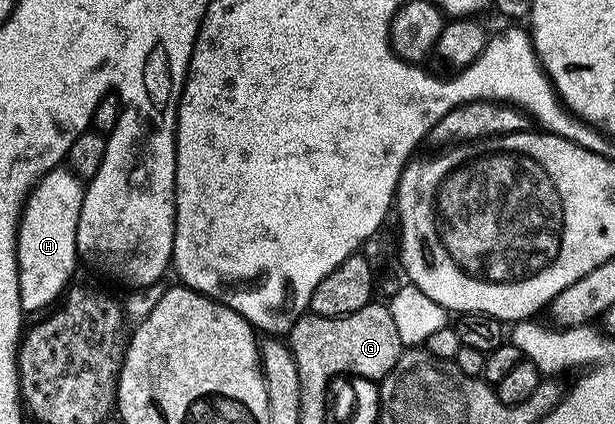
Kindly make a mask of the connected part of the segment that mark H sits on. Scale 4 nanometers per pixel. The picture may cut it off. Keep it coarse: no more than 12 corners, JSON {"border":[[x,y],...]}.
{"border":[[61,167],[27,201],[16,241],[25,314],[73,284],[85,190]]}

